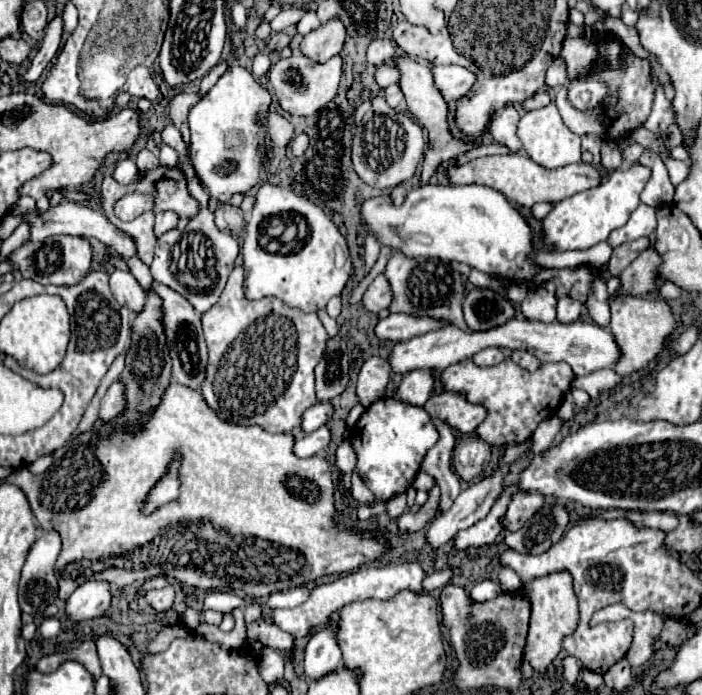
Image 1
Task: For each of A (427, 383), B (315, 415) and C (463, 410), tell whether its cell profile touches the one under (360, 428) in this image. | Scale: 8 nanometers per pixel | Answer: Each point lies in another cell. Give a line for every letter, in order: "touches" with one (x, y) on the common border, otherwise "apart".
A: touches (406, 402)
B: apart
C: touches (426, 412)

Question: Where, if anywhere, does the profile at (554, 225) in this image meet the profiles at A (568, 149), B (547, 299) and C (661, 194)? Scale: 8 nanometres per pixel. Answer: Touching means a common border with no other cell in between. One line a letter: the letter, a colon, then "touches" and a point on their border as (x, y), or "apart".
A: apart
B: apart
C: touches (646, 180)

